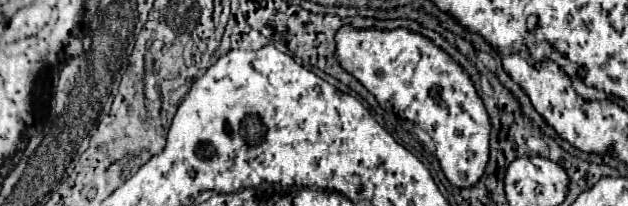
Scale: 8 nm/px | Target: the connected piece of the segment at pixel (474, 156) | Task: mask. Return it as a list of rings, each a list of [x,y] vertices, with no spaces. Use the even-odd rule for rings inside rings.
[[[344,26],[336,34],[336,60],[346,72],[350,72],[356,80],[360,80],[360,84],[366,90],[370,90],[376,96],[380,106],[392,104],[392,110],[398,116],[406,116],[410,122],[418,124],[422,130],[430,134],[430,138],[436,144],[436,158],[440,162],[440,168],[454,186],[468,188],[480,180],[484,166],[488,162],[490,120],[470,78],[464,74],[464,70],[458,64],[450,60],[446,52],[436,48],[428,38],[412,34],[406,28],[398,28],[392,32],[378,32],[378,30],[358,32],[350,26]]]

